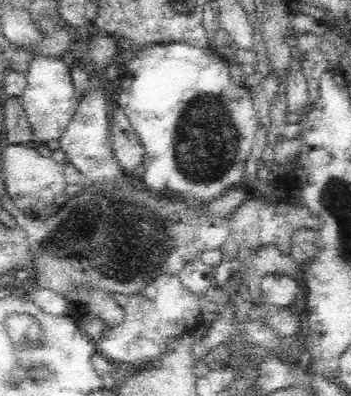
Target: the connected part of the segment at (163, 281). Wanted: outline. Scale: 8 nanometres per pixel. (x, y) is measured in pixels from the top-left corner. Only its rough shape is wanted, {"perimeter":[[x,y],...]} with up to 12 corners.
{"perimeter":[[178,277],[128,297],[99,355],[155,361],[169,341],[197,331],[203,297]]}

